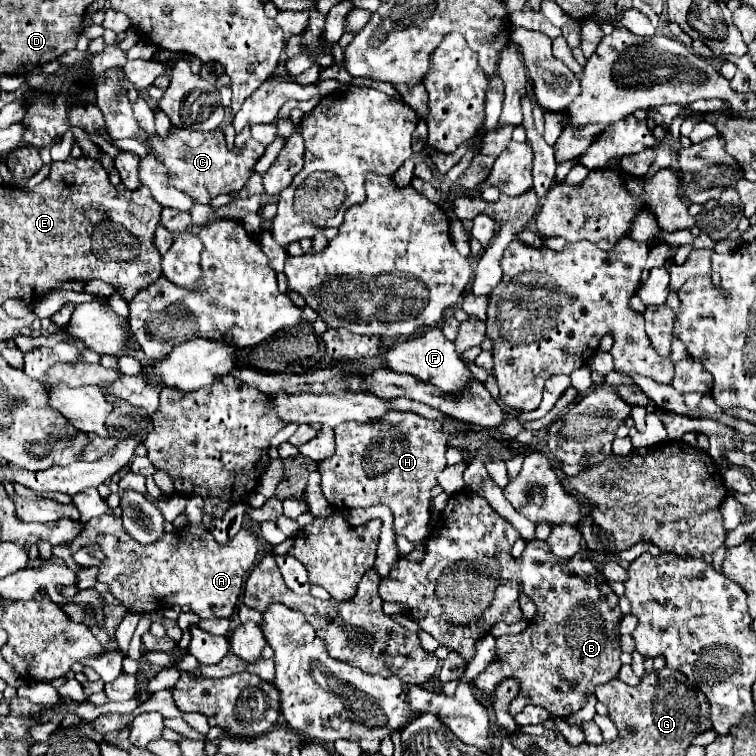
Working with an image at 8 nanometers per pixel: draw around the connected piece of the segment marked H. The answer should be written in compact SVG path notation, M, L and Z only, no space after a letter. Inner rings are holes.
M388 412L388 416L384 416L384 420L378 420L376 424L340 424L336 426L334 430L334 436L336 436L336 450L330 458L326 460L320 460L318 462L318 472L322 476L322 494L324 498L336 506L336 508L368 508L368 506L374 506L374 504L386 504L390 510L392 510L392 516L394 516L394 530L396 534L400 536L406 536L410 542L420 542L428 536L428 520L430 520L430 490L436 486L436 474L446 466L446 448L448 448L448 438L444 434L444 426L442 422L438 420L428 420L424 416L418 416L414 412Z

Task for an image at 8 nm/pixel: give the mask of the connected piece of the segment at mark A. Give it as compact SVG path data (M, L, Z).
M102 514L84 524L80 536L68 542L70 554L80 548L98 544L106 558L100 562L98 582L108 584L110 594L120 600L128 612L150 614L172 606L188 606L202 620L230 618L242 596L242 582L256 564L258 538L242 528L230 542L218 544L212 532L200 524L198 528L184 528L180 532L166 532L160 540L148 546L136 544L120 524L120 516Z

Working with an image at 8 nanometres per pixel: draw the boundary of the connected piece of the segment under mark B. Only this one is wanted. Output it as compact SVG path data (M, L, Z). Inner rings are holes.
M534 540L526 548L536 548L542 550L540 554L544 554L536 558L530 556L534 562L522 558L520 584L530 600L536 602L536 614L522 634L496 638L500 662L494 662L480 672L474 678L474 686L482 694L490 696L504 678L516 678L520 692L510 704L512 716L516 716L528 704L542 706L556 716L570 716L584 706L586 698L594 694L598 684L614 680L620 670L622 650L618 628L622 612L618 608L618 596L584 552L578 552L566 562L558 562L550 560L546 540ZM536 562L550 562L552 566Z

